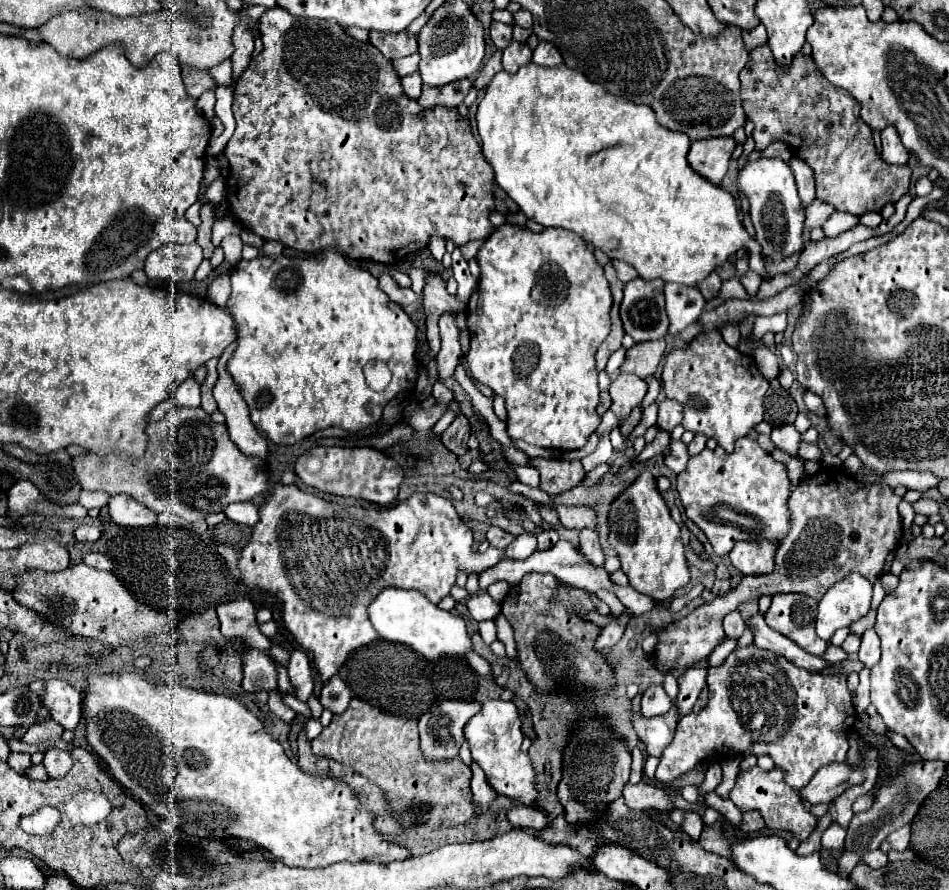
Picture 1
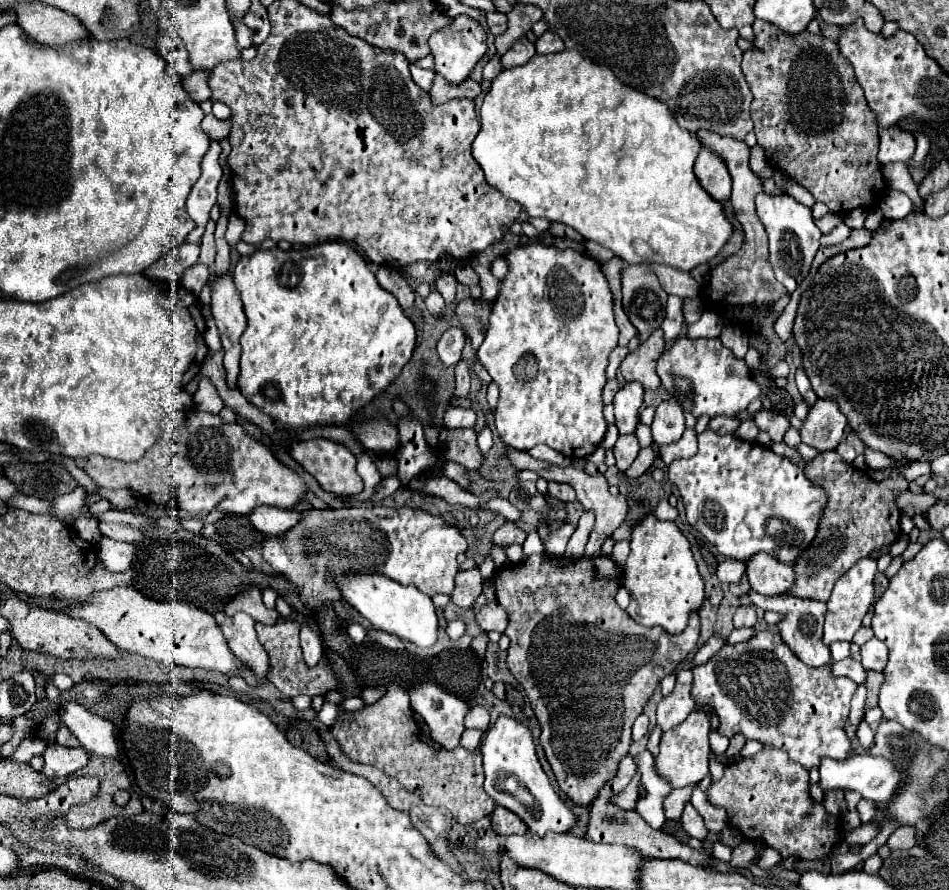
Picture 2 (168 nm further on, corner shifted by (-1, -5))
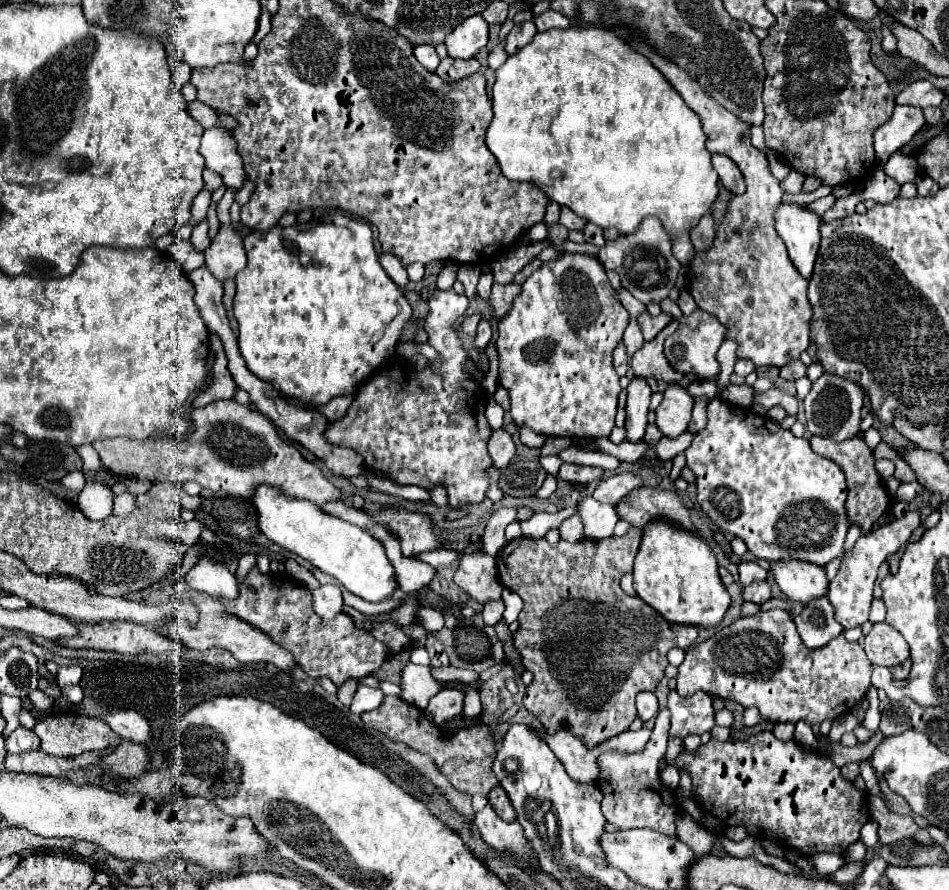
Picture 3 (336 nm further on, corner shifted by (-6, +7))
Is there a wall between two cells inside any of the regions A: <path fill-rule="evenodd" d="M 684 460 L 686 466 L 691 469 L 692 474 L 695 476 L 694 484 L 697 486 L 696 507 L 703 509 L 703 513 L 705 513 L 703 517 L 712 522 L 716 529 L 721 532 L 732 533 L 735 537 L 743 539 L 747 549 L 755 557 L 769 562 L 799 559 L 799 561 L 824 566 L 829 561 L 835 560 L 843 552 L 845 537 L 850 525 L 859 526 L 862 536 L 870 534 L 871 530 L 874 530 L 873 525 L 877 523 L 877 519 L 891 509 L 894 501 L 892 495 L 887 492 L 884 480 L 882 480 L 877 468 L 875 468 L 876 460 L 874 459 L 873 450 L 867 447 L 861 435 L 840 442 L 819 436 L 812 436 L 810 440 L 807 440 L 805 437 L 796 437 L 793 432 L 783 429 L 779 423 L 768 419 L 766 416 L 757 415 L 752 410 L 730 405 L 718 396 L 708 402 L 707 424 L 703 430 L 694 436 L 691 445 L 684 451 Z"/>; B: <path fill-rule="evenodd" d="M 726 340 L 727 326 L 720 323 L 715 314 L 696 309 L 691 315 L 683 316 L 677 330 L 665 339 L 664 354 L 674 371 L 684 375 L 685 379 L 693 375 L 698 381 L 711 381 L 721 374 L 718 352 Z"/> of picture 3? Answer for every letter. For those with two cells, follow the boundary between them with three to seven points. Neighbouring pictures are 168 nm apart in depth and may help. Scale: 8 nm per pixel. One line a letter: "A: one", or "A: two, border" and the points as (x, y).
A: two, border (810, 440), (812, 450), (832, 460), (842, 470), (846, 485), (843, 509), (850, 524)
B: one

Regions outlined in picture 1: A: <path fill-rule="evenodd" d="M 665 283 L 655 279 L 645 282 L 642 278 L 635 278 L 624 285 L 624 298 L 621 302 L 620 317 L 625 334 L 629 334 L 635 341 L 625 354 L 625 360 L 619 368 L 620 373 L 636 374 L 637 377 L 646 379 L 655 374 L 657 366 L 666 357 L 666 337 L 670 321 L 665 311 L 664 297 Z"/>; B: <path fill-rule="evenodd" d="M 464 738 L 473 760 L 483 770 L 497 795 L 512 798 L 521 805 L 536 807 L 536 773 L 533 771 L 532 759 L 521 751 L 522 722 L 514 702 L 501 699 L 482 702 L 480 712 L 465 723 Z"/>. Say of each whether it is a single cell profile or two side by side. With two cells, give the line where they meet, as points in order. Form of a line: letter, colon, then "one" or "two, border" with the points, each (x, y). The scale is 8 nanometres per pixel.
A: two, border (662, 339), (650, 339), (635, 343)
B: one

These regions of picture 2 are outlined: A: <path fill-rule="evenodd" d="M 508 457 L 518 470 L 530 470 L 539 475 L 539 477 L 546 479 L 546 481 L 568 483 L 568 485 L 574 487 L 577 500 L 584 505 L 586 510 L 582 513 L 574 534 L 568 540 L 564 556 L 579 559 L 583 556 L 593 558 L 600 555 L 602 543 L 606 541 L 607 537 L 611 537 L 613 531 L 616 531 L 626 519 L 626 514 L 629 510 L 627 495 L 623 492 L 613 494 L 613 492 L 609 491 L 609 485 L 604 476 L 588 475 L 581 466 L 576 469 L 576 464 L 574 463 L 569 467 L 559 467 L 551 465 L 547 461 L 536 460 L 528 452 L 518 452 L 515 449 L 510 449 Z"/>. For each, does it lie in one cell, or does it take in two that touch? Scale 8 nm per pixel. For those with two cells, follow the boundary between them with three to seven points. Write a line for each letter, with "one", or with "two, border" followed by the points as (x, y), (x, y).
A: two, border (586, 510), (590, 510), (594, 514), (594, 525), (588, 535), (584, 547), (584, 555)

